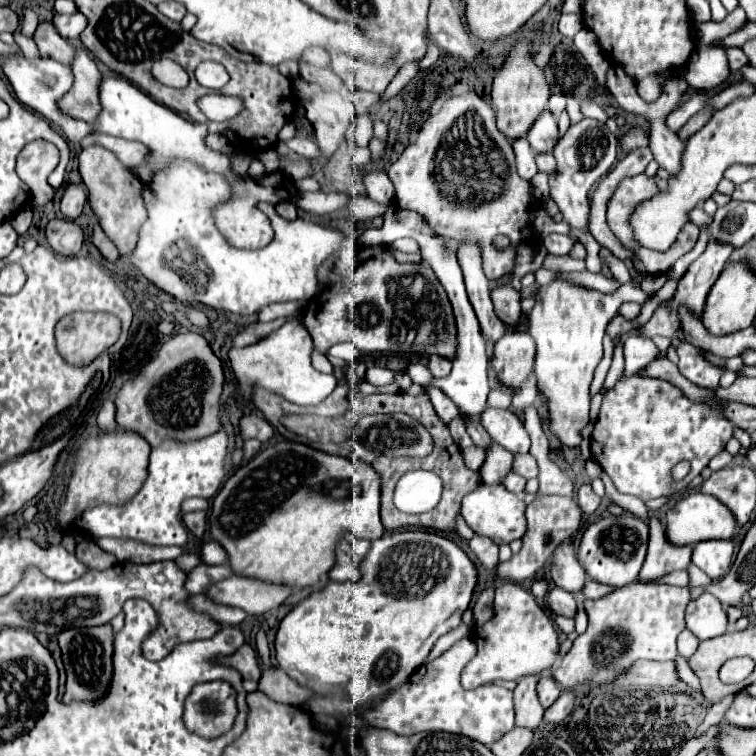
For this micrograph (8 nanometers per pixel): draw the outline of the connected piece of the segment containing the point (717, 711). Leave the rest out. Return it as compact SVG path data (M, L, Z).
M727 696L727 698L723 698L723 702L717 702L707 710L703 724L697 729L698 735L706 732L711 726L715 726L719 720L725 718L725 710L727 710L727 706L731 706L731 700L733 700L733 696Z

